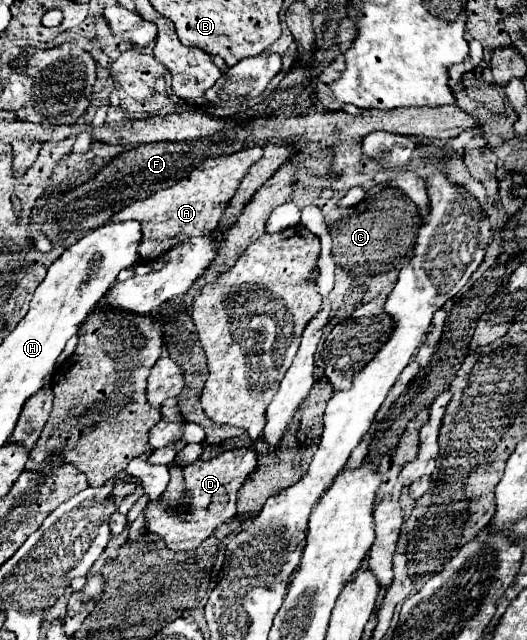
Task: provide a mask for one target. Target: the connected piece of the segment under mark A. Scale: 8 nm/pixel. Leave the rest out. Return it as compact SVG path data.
M251 146L243 148L241 152L229 154L229 156L219 156L219 158L209 158L201 162L185 180L177 182L175 186L161 190L147 200L137 200L135 204L129 204L121 212L117 212L111 222L117 220L139 220L143 224L143 240L147 244L141 244L139 256L143 260L139 262L151 262L159 258L161 254L169 252L177 242L183 238L191 236L205 236L211 234L217 228L217 222L227 206L227 202L233 198L237 192L241 180L247 176L249 168L261 160L261 146Z

